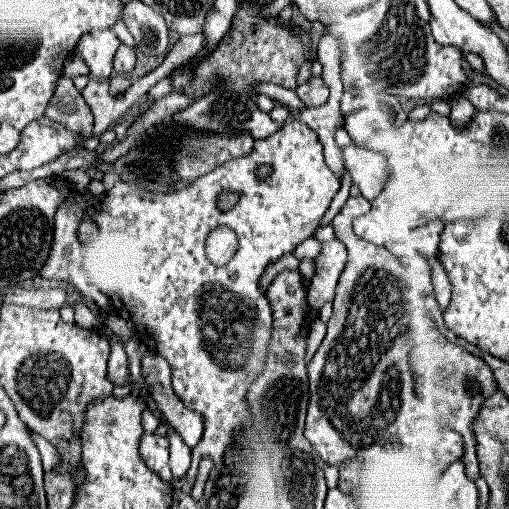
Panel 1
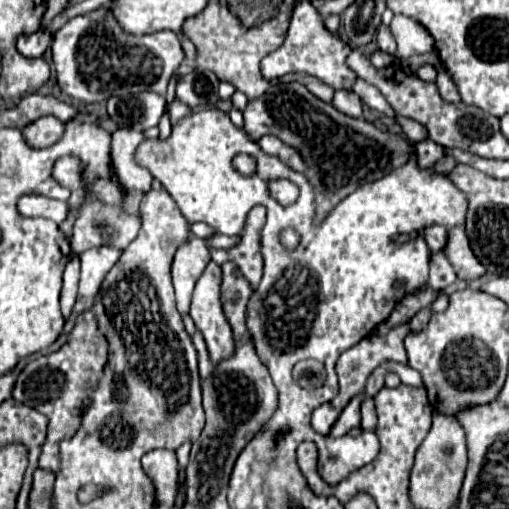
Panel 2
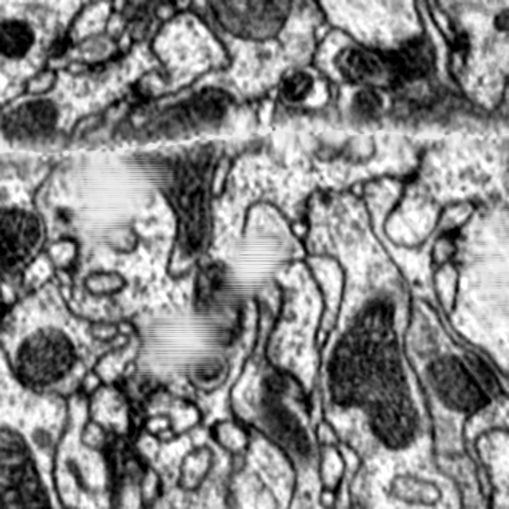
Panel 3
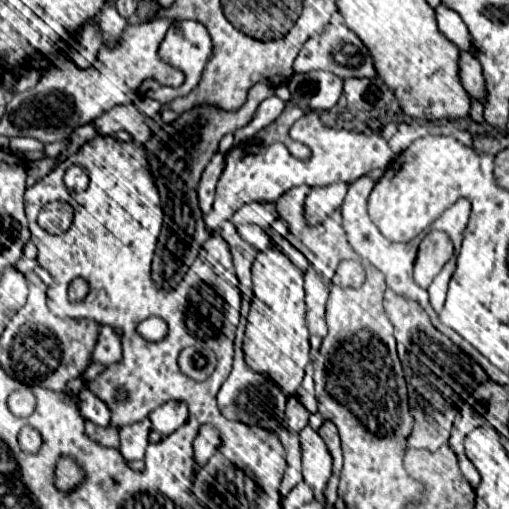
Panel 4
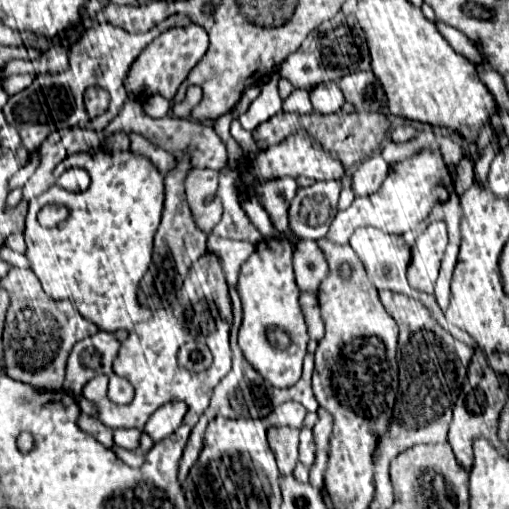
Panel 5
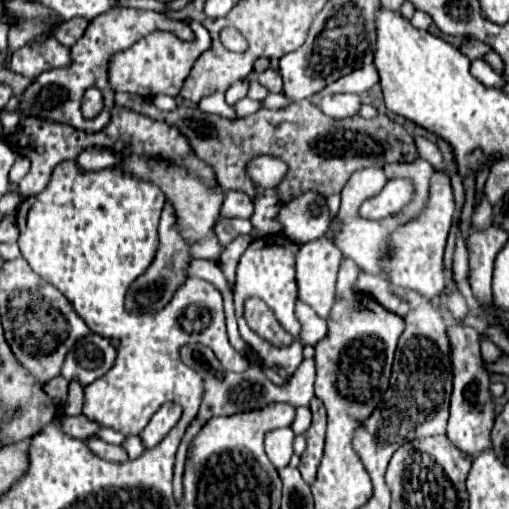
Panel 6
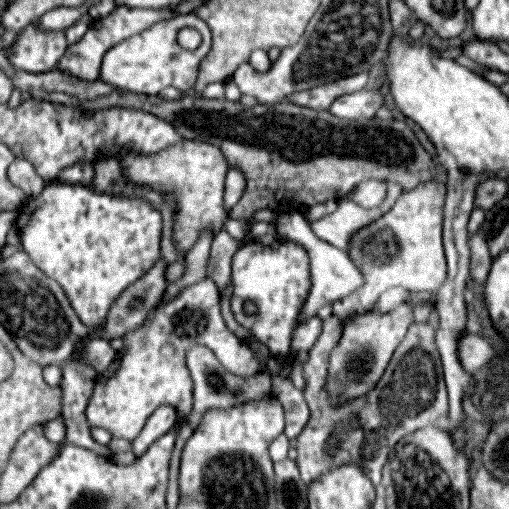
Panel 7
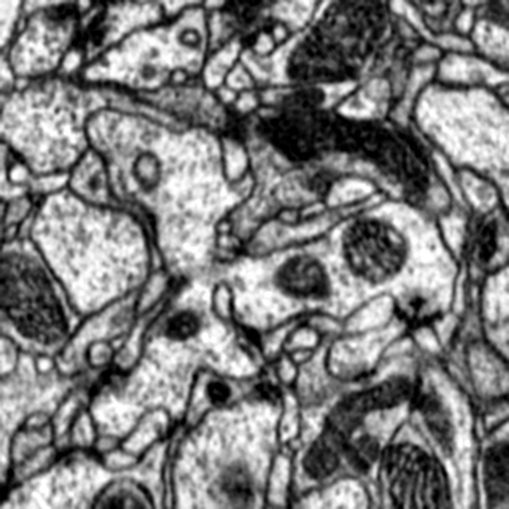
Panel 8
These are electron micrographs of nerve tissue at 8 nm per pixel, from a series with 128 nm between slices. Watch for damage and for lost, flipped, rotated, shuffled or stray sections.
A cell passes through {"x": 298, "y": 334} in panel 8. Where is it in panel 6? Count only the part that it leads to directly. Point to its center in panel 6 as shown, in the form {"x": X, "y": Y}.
{"x": 313, "y": 329}

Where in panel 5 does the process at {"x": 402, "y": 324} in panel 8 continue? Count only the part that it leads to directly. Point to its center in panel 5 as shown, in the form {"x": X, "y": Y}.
{"x": 355, "y": 371}

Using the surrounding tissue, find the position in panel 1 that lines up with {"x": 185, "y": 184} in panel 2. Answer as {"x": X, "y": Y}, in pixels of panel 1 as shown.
{"x": 324, "y": 191}

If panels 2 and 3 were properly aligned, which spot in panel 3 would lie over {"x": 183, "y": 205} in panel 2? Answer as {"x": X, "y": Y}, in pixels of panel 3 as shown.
{"x": 333, "y": 205}

